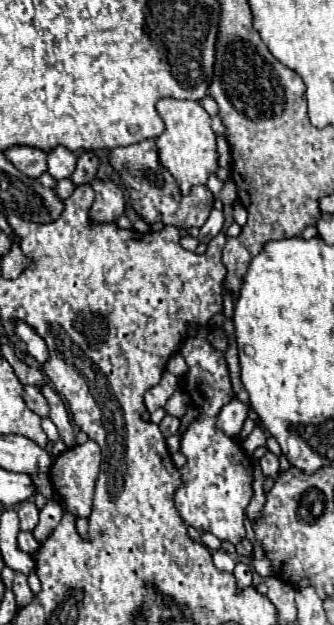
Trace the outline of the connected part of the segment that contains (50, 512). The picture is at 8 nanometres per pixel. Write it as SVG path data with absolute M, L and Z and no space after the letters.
M50 501L50 503L40 511L40 521L38 521L36 529L32 531L34 539L42 543L42 541L56 529L56 525L58 525L60 519L62 519L62 513L64 513L64 511L62 511L60 503L58 503L58 501Z

